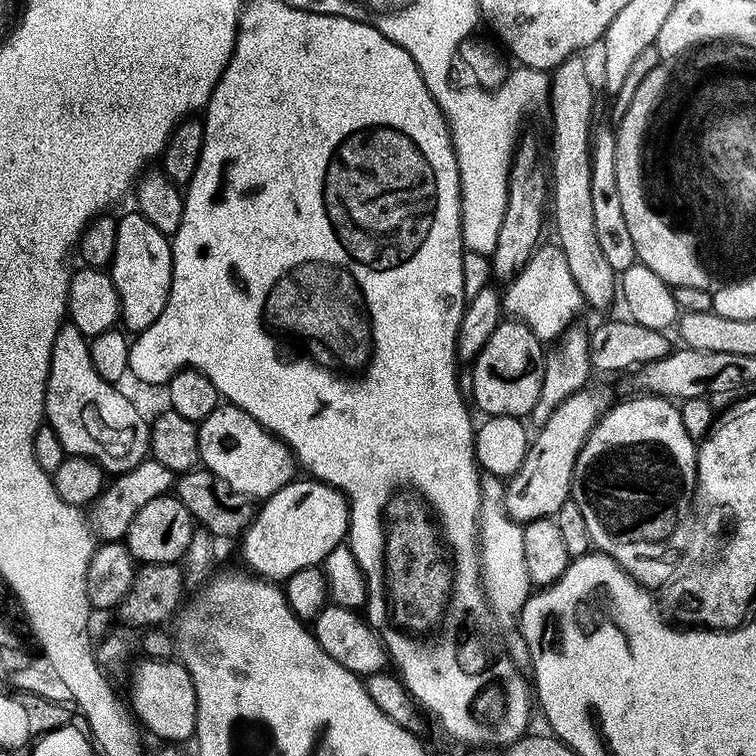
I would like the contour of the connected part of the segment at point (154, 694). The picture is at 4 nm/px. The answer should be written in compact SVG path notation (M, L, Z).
M144 658L132 672L132 708L135 719L145 724L160 742L183 745L183 740L191 741L196 734L198 718L198 698L194 694L194 682L187 668L179 659L155 660Z

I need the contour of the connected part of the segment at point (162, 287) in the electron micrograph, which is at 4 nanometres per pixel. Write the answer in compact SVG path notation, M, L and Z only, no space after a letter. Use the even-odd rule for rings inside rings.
M139 210L131 211L118 220L114 228L116 245L110 275L118 290L123 327L129 333L138 334L154 326L154 322L158 322L158 314L166 310L172 285L172 246L169 237L163 236L158 226L152 225Z

